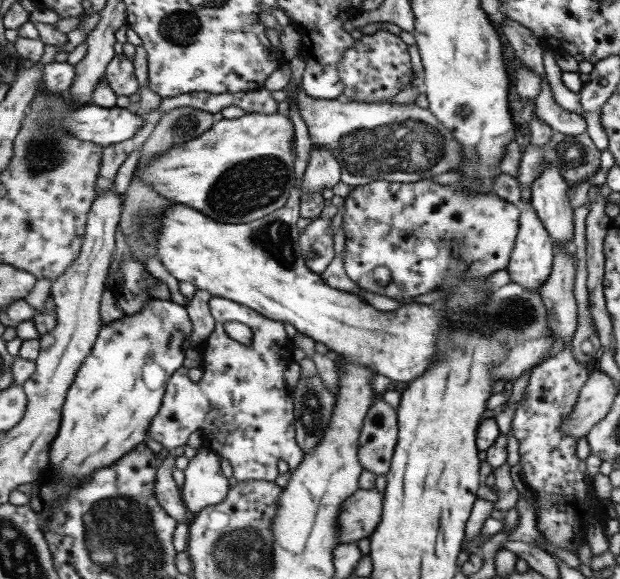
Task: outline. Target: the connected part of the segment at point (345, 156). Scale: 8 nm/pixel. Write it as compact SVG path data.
M299 55L288 61L291 74L284 88L287 101L292 100L307 125L312 147L330 151L340 164L339 180L346 185L361 186L376 180L400 183L428 179L433 175L458 169L463 161L462 149L428 108L413 103L346 102L341 99L314 99L301 89L304 59Z

